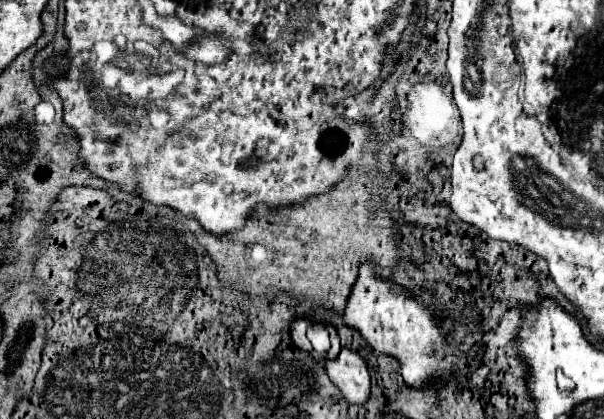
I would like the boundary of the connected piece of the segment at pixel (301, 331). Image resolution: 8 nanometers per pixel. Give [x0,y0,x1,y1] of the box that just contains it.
[290,316,314,354]

